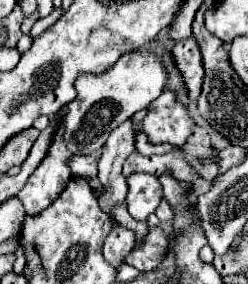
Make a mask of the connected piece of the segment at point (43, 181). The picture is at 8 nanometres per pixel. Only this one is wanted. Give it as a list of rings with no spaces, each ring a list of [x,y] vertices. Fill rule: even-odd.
[[[64,124],[58,126],[54,146],[50,146],[50,156],[42,160],[34,176],[30,176],[26,186],[16,194],[16,198],[26,208],[26,214],[38,214],[48,208],[48,204],[52,204],[60,196],[70,180],[70,170],[66,166],[70,154],[62,148],[62,128]],[[44,198],[50,198],[50,202],[44,202]]]

